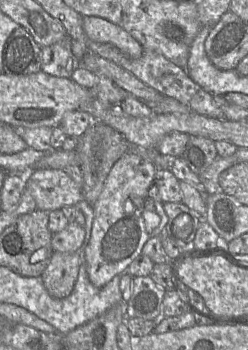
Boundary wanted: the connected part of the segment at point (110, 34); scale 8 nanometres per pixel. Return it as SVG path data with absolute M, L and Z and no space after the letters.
M95 16L83 17L83 30L91 41L111 44L131 58L139 58L143 47L128 32L116 24Z

